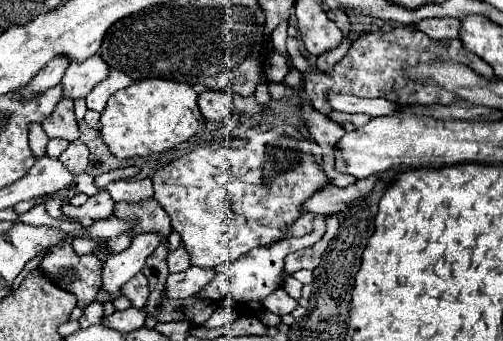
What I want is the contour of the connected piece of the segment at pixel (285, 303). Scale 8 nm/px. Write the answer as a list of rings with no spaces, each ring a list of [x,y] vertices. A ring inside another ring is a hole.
[[[275,289],[275,291],[263,301],[263,307],[281,317],[281,315],[285,315],[285,313],[291,313],[291,311],[297,307],[297,301],[291,299],[283,289]]]

